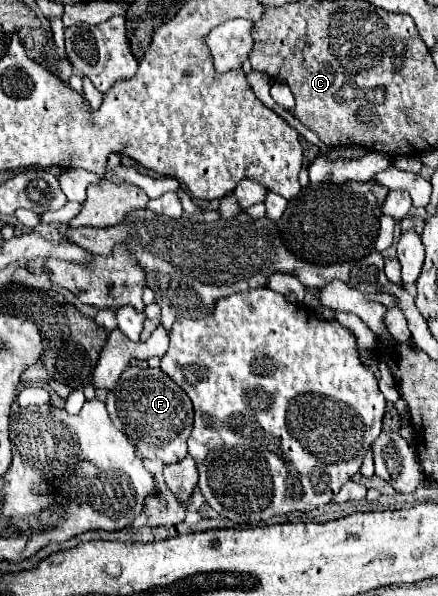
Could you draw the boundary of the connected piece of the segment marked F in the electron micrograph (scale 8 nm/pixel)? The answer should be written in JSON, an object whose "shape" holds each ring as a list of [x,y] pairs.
{"shape":[[[129,367],[119,379],[115,395],[123,431],[143,459],[159,459],[171,465],[187,457],[187,439],[193,431],[193,403],[169,375],[161,369]]]}

